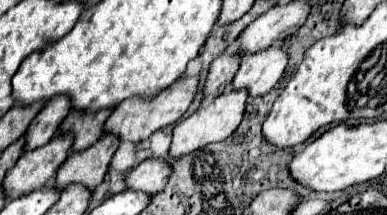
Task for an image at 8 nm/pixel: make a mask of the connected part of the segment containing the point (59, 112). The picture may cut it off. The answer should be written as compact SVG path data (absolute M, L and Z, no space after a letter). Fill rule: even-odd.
M55 96L51 102L47 102L41 112L35 116L35 120L29 124L25 132L25 146L23 150L35 150L45 146L57 132L61 120L69 114L71 104L65 96Z

